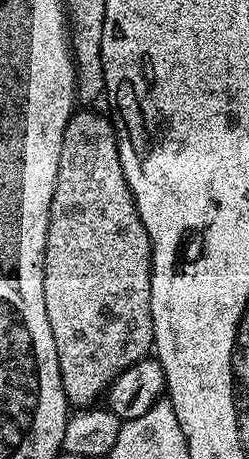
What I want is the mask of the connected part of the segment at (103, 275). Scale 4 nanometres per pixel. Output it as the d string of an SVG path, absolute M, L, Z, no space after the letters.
M94 109L75 110L64 129L44 257L44 309L56 341L62 388L67 404L74 409L97 404L117 375L147 358L154 346L148 229L140 221L124 177L113 122L90 110Z

